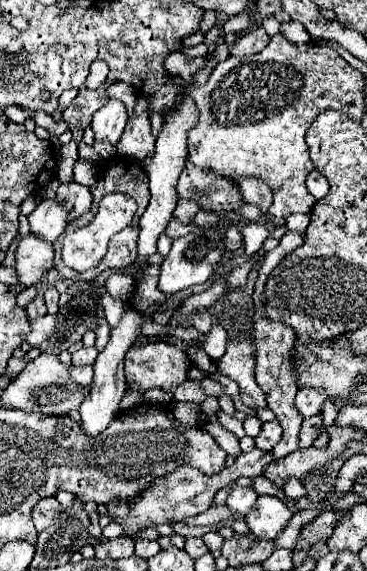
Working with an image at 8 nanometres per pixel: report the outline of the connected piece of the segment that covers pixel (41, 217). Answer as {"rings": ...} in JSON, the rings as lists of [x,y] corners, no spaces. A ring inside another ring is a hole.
{"rings":[[[43,199],[37,209],[29,215],[31,233],[39,235],[41,239],[49,239],[51,243],[65,231],[69,223],[69,209],[65,203],[53,199]]]}

